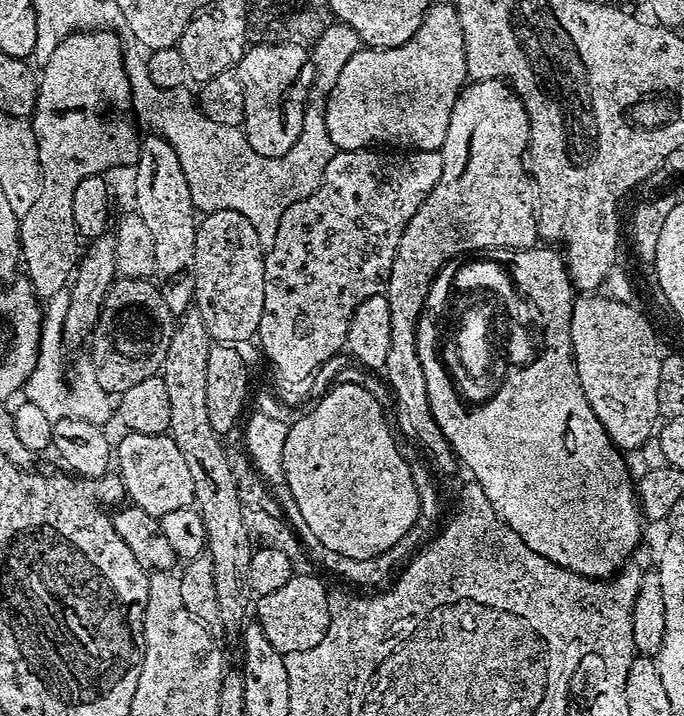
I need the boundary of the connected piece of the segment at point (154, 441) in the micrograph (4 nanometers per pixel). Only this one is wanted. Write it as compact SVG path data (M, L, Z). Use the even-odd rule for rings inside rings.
M125 431L124 437L114 448L114 460L119 466L118 475L124 481L124 491L127 499L135 507L146 510L146 514L157 518L170 514L172 510L182 510L193 507L196 495L194 494L194 478L190 478L190 469L186 467L186 458L182 458L182 450L178 450L178 442L172 440L171 435L165 434L138 434Z

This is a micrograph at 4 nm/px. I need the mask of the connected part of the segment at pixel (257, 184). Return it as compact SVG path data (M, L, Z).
M323 107L305 111L306 126L316 136L316 144L313 158L306 159L302 164L295 160L266 158L250 146L241 129L222 126L212 119L208 124L168 124L168 132L161 137L178 154L199 213L209 215L222 210L242 213L250 218L263 239L272 240L279 233L280 220L286 210L292 204L301 203L321 191L325 165L337 155L338 150L327 134L325 118Z

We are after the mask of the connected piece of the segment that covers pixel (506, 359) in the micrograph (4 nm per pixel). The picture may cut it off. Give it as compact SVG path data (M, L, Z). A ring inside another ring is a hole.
M538 246L534 249L526 249L526 270L524 270L524 292L522 294L512 294L510 298L504 294L500 294L500 296L486 296L481 306L486 308L486 332L490 332L490 330L496 330L496 338L494 338L494 348L490 350L490 354L488 354L488 372L484 374L484 378L478 378L468 366L466 366L466 362L454 362L451 358L426 358L423 362L423 373L426 374L427 380L427 394L431 400L431 408L432 412L435 414L436 421L438 422L440 428L443 430L443 434L445 437L448 437L449 434L462 434L462 436L451 436L448 439L449 447L454 451L455 457L465 464L466 467L472 471L471 479L482 486L482 490L486 490L486 498L490 498L490 502L494 506L494 510L497 512L502 519L508 523L510 526L510 530L514 530L518 534L518 538L522 538L522 542L526 542L526 546L530 546L530 550L534 550L534 554L542 554L542 558L550 558L550 562L554 562L558 566L562 566L566 570L570 570L574 574L578 574L579 576L588 576L592 580L608 580L609 578L615 577L617 573L620 572L622 568L625 567L629 563L628 560L632 556L632 551L635 550L636 547L640 544L640 524L642 525L642 504L638 499L638 488L634 483L634 476L632 480L632 476L628 473L628 464L624 461L625 453L621 451L621 449L616 447L614 441L606 434L606 430L602 426L602 422L598 422L598 418L594 414L594 410L590 406L590 402L586 398L586 394L584 393L584 387L580 385L580 371L576 369L576 349L574 347L574 324L572 328L572 311L575 310L576 304L572 301L572 292L574 293L574 283L572 277L570 275L569 265L566 263L565 257L561 255L559 251L556 252L552 248L543 248L543 246ZM514 296L528 296L528 304L526 306L522 306L522 308L518 308L518 310L508 310L508 306L504 304L504 300L512 300ZM462 414L468 414L470 416L470 420L472 420L472 424L474 426L464 426L460 432L456 430L456 426L454 426L454 420L452 420L452 416L462 416Z

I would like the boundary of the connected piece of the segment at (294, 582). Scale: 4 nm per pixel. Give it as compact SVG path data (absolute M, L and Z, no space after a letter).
M294 574L282 590L259 597L254 604L255 619L262 626L270 646L283 656L314 650L328 637L332 628L333 601L328 601L328 588L316 574Z

